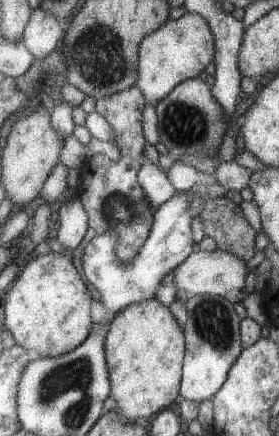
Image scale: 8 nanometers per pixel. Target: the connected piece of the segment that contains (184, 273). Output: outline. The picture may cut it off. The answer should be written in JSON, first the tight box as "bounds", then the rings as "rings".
{"bounds":[172,248,247,304],"rings":[[[218,248],[213,251],[199,250],[199,252],[196,249],[172,272],[177,289],[182,288],[190,297],[194,295],[216,295],[236,304],[247,295],[244,289],[244,277],[247,274],[246,262],[239,256]]]}

